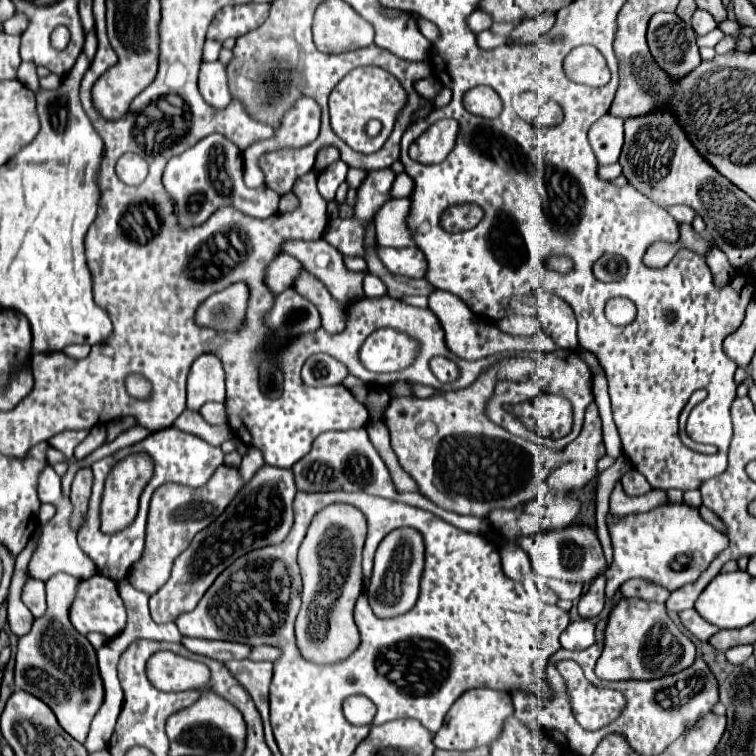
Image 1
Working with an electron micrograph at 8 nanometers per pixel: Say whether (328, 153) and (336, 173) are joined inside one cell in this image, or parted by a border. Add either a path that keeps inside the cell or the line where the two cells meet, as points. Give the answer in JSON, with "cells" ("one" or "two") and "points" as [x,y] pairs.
{"cells":"two","points":[[317,174],[320,174],[324,169],[326,169],[326,167],[328,167],[328,165],[331,165],[332,163],[341,160]]}

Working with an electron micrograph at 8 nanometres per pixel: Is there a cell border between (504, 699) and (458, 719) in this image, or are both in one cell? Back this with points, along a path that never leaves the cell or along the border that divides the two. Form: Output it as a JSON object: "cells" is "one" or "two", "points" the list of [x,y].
{"cells":"one","points":[[481,706]]}

